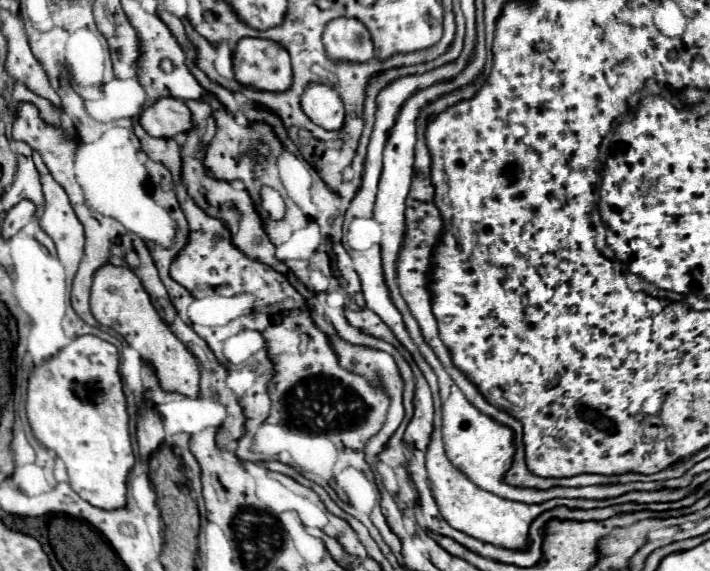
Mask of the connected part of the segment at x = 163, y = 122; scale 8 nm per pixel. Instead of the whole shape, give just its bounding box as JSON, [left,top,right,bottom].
[140,96,190,138]

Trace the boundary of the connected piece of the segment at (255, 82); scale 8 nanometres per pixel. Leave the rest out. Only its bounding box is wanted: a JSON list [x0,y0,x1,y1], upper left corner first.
[232,38,292,92]

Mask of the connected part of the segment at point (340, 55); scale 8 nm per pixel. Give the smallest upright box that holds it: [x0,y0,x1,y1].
[324,18,374,62]

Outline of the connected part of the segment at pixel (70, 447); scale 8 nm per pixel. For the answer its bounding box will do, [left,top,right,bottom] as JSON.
[26,336,134,510]

